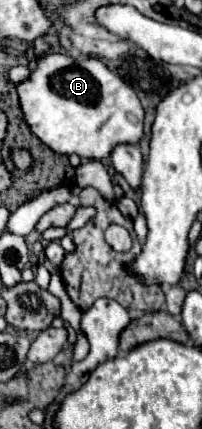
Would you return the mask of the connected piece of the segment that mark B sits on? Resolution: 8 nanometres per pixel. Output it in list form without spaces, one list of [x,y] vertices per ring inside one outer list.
[[[52,52],[38,60],[36,70],[32,70],[26,82],[18,84],[18,98],[30,130],[58,154],[78,154],[90,160],[108,160],[110,152],[118,144],[138,144],[144,136],[144,110],[138,96],[134,96],[134,90],[120,76],[112,74],[98,58],[72,58],[64,52]]]

